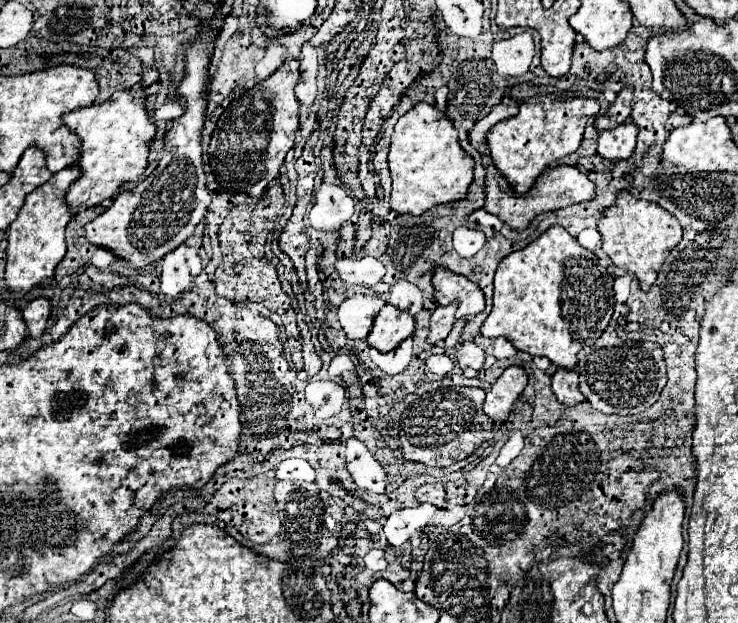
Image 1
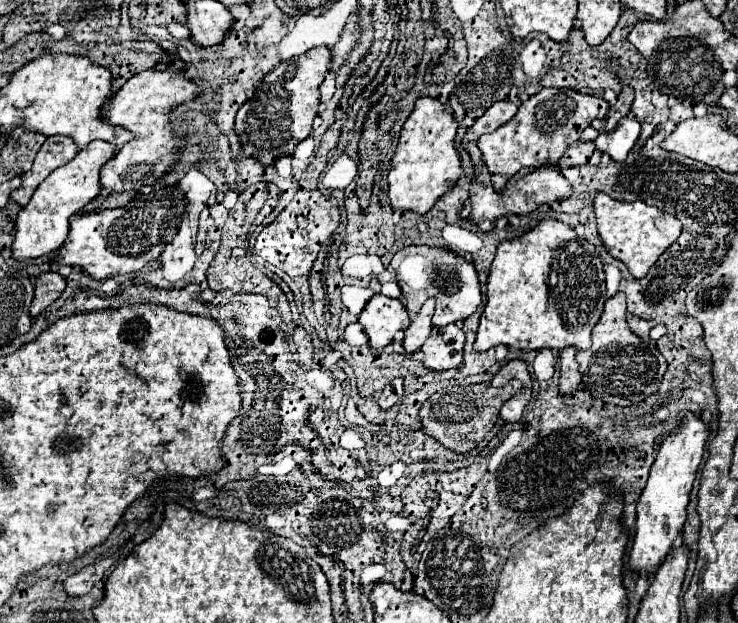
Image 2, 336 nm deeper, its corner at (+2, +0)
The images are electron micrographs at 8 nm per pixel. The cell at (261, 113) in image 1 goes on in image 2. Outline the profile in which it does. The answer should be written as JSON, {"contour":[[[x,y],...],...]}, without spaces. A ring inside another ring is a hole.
{"contour":[[[314,47],[298,57],[282,61],[260,81],[254,97],[246,101],[236,115],[236,131],[244,155],[256,157],[262,165],[272,165],[278,157],[294,153],[296,145],[312,131],[312,121],[318,115],[320,105],[318,87],[328,73],[330,59],[332,55],[328,47]]]}

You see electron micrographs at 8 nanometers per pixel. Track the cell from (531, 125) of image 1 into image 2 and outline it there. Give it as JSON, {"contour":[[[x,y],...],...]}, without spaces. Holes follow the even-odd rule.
{"contour":[[[542,89],[524,101],[518,113],[496,131],[482,135],[478,147],[486,159],[486,167],[492,175],[494,191],[502,191],[506,181],[522,167],[546,167],[556,165],[564,151],[576,143],[582,131],[594,121],[606,117],[610,105],[602,97],[582,95],[574,89]]]}

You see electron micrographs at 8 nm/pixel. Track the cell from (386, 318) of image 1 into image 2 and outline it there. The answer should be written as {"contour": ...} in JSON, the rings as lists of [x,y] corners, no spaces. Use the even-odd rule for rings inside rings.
{"contour":[[[382,293],[374,295],[366,303],[358,321],[364,327],[372,349],[384,349],[394,341],[394,335],[398,331],[406,331],[406,327],[410,325],[404,305],[398,299],[390,299]]]}

